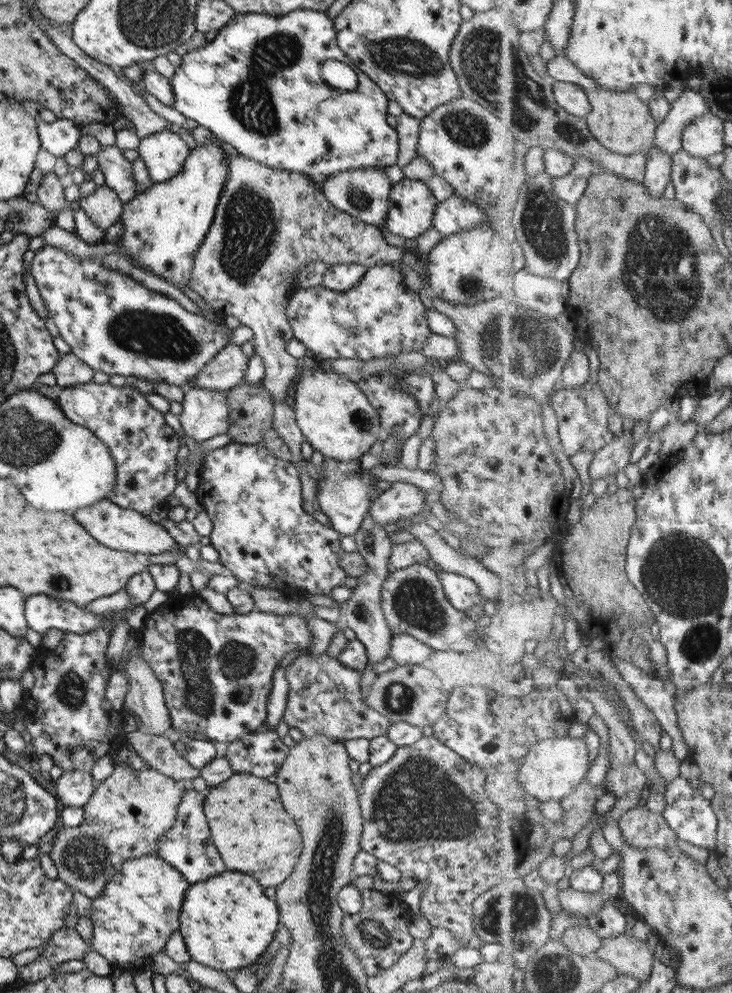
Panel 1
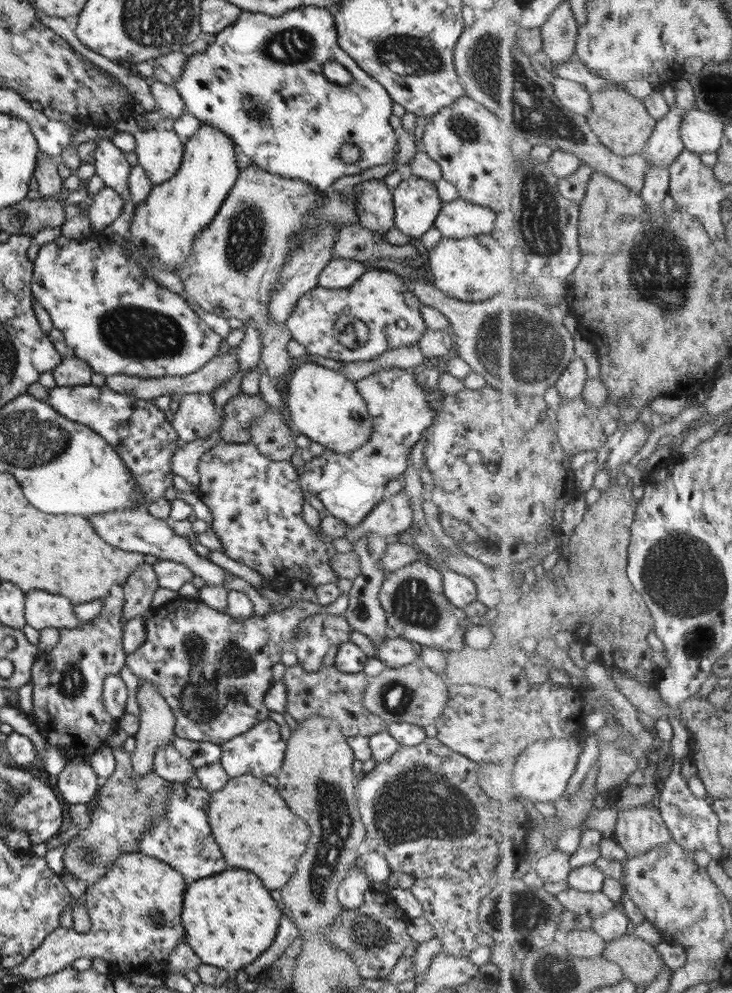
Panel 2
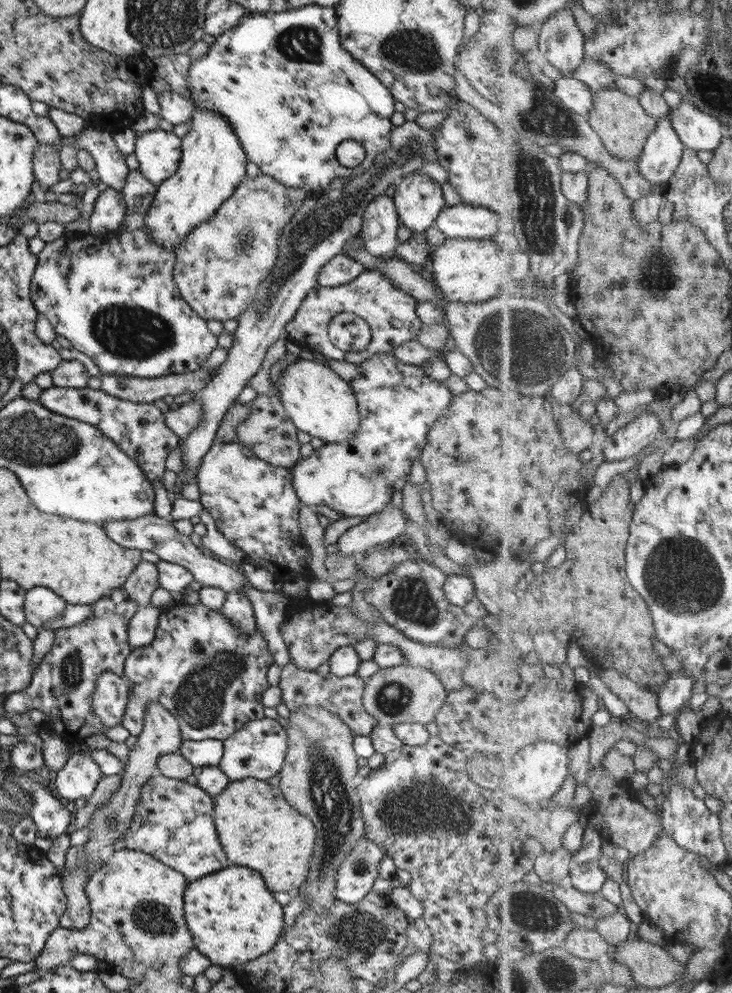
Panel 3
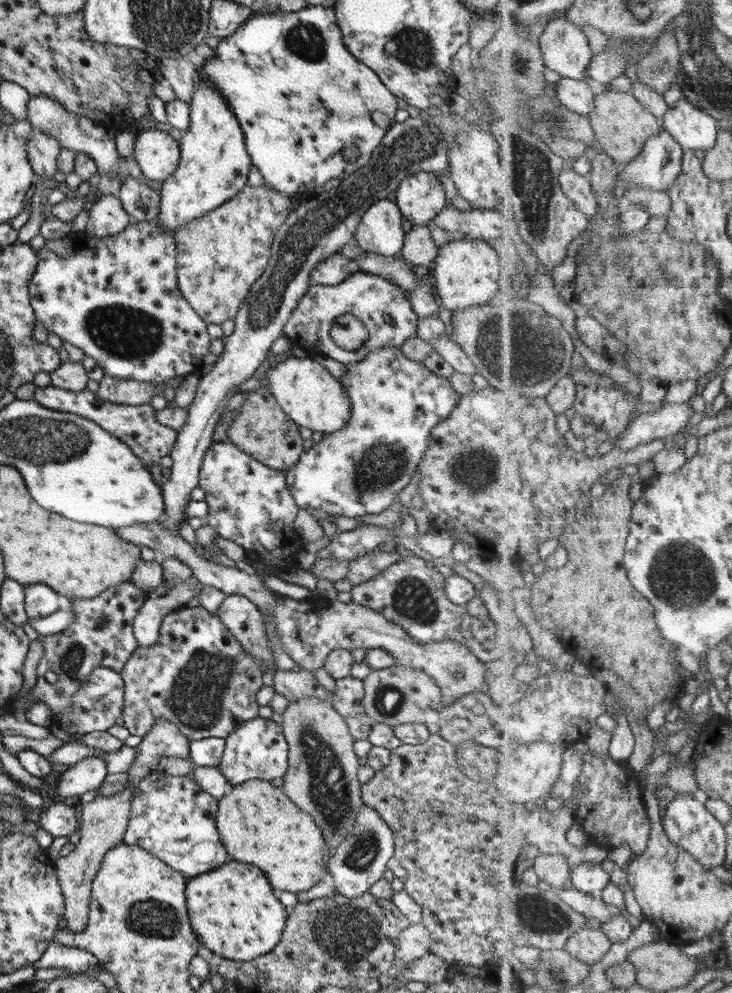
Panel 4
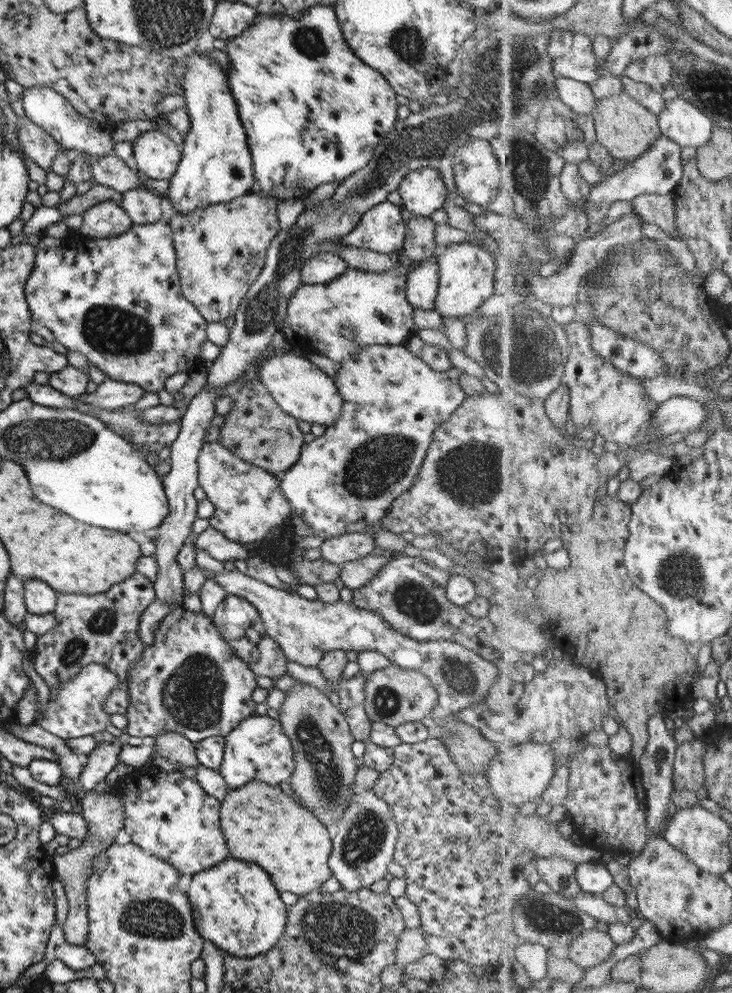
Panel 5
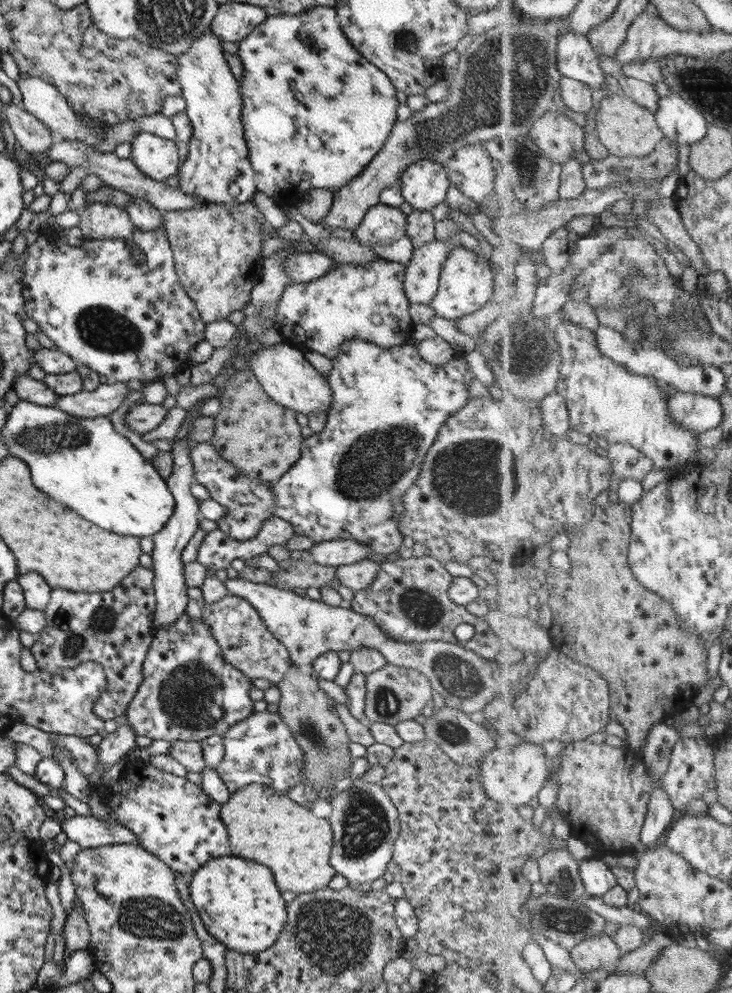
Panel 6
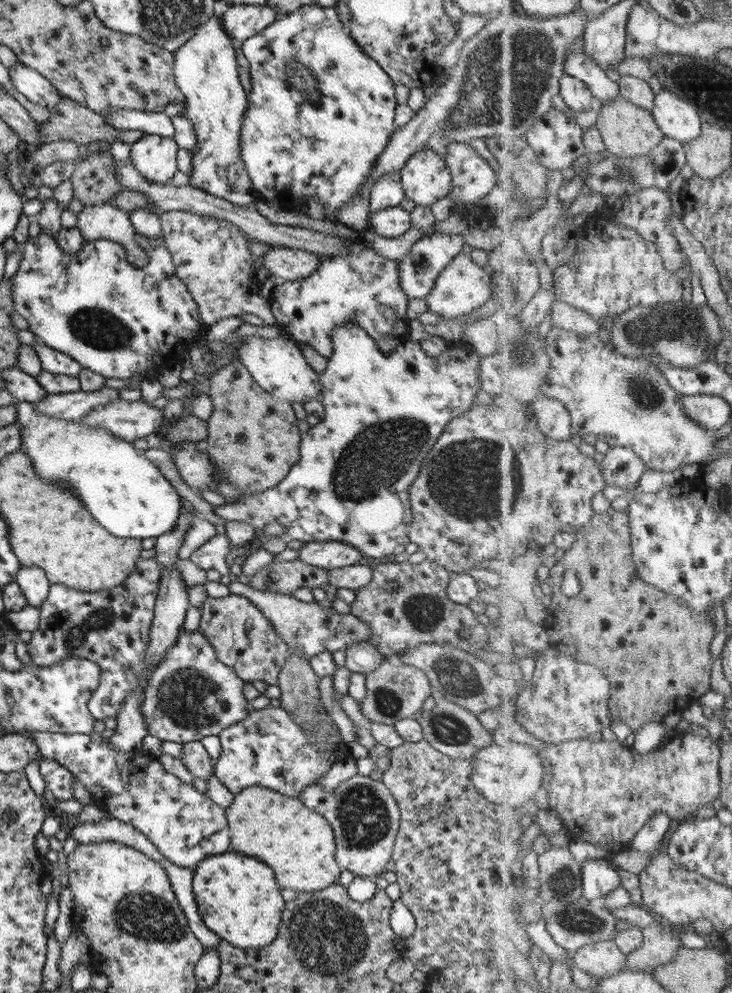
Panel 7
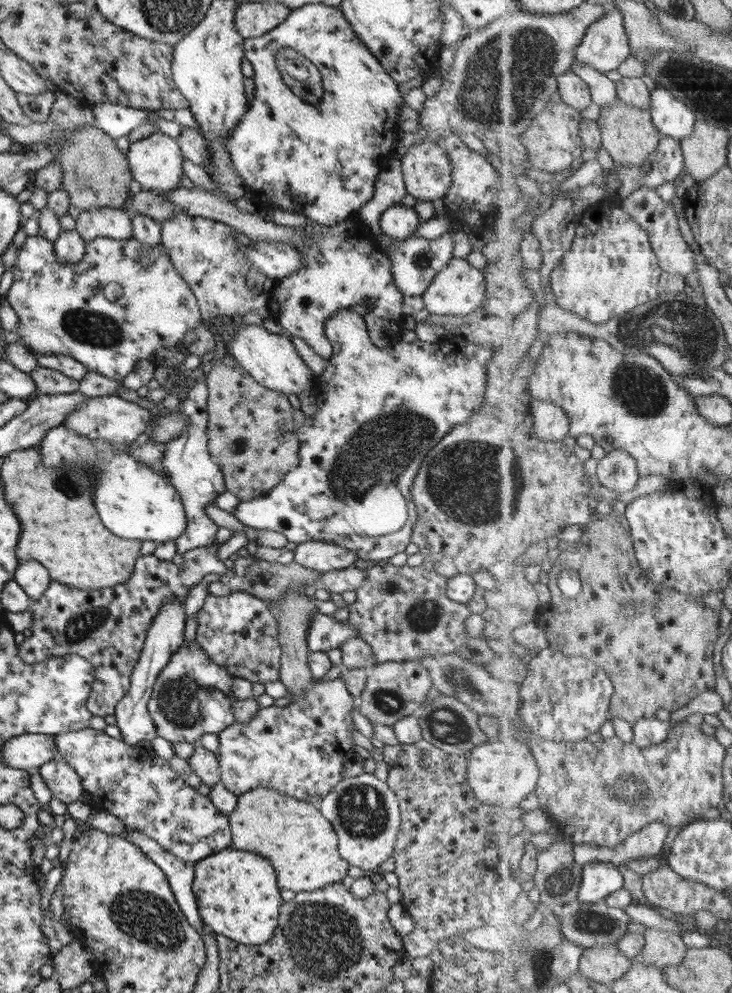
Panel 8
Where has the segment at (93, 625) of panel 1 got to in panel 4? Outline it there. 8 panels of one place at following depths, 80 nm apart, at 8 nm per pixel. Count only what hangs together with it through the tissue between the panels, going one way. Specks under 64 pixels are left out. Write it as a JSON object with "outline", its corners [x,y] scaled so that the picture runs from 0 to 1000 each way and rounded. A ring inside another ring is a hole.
{"outline":[[[33,589],[33,615],[40,623],[64,620],[78,615],[86,608],[83,600],[66,590]]]}

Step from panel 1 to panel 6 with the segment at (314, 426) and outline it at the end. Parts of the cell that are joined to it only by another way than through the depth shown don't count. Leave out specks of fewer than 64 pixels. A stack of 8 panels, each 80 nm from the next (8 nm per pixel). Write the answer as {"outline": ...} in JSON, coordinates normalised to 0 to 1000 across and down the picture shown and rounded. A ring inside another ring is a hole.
{"outline":[[[385,342],[380,346],[373,346],[372,349],[362,350],[359,348],[357,351],[351,351],[348,358],[344,358],[340,363],[340,371],[373,405],[421,420],[429,415],[447,415],[454,399],[444,379],[436,377],[417,363],[413,355]]]}

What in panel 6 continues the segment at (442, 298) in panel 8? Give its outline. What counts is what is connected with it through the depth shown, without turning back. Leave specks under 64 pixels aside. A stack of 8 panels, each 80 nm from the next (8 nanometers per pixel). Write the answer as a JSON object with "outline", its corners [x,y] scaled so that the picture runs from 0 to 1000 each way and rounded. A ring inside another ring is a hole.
{"outline":[[[630,247],[619,248],[608,259],[600,272],[598,289],[585,308],[593,317],[611,322],[619,322],[641,317],[646,312],[657,312],[657,308],[668,302],[675,276],[669,263],[679,253],[678,250],[664,247],[653,252],[637,252]]]}

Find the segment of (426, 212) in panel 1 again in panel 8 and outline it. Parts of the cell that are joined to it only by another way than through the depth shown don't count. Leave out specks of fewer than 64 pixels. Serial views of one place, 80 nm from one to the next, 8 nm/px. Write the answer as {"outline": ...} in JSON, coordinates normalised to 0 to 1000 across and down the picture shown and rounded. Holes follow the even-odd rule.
{"outline":[[[566,143],[545,160],[553,194],[568,202],[605,199],[616,181],[612,157],[602,144]]]}

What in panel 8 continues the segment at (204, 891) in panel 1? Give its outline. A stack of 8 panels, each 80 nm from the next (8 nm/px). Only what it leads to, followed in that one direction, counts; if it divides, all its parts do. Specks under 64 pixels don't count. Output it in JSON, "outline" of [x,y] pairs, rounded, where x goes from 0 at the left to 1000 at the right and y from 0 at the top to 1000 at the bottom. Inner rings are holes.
{"outline":[[[310,853],[270,866],[262,873],[265,874],[262,897],[266,901],[269,918],[276,931],[284,934],[284,937],[333,953],[359,952],[370,946],[380,930],[383,912],[388,907],[381,901],[383,895],[378,896],[376,890],[376,878],[362,864],[335,856]]]}

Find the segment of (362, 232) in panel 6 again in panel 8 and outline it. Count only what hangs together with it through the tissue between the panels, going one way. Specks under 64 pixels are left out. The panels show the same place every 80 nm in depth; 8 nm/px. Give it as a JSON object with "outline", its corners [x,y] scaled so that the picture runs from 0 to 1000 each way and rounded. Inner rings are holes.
{"outline":[[[551,206],[530,208],[518,218],[518,230],[526,239],[537,242],[553,242],[564,239],[564,234],[570,227],[575,226],[572,217],[564,212],[564,209],[556,209]]]}

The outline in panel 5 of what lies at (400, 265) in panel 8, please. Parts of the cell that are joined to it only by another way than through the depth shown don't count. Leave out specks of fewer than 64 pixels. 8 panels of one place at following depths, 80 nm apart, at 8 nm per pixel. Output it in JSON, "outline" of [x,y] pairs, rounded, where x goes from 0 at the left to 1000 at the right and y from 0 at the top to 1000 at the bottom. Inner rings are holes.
{"outline":[[[596,257],[557,266],[552,297],[561,311],[590,312],[597,296]]]}

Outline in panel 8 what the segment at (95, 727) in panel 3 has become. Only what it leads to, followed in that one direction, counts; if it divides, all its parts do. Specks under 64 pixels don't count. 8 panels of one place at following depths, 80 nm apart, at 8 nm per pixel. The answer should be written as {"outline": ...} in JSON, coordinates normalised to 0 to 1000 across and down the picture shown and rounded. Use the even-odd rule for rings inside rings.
{"outline":[[[288,547],[251,556],[249,570],[208,559],[190,560],[171,586],[133,594],[108,594],[68,584],[56,602],[41,607],[45,621],[42,639],[23,651],[26,664],[36,669],[46,669],[67,664],[67,661],[89,659],[113,663],[127,671],[128,683],[116,712],[126,721],[152,721],[176,694],[179,676],[216,612],[236,603],[250,607],[257,593],[275,585],[280,578],[313,578],[311,568],[298,565],[298,551],[298,548]]]}

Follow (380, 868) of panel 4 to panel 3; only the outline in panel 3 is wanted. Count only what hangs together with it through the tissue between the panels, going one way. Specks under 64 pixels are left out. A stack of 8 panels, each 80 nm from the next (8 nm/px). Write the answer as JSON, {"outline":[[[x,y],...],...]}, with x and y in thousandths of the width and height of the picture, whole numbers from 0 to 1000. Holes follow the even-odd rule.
{"outline":[[[500,838],[492,842],[492,845],[484,850],[477,860],[467,864],[467,869],[462,872],[458,887],[459,906],[474,910],[493,907],[505,897],[510,887],[515,884],[515,869],[523,862],[527,862],[527,856],[516,848],[504,848],[497,843],[499,841]]]}

